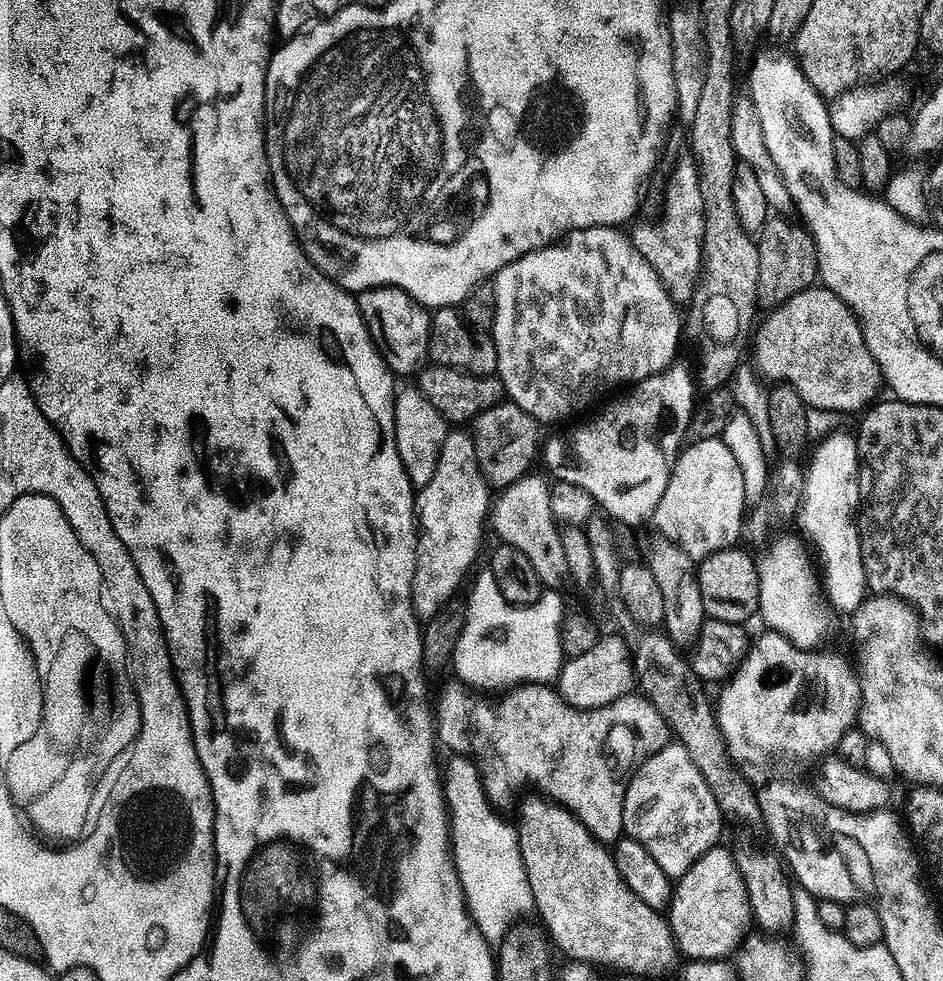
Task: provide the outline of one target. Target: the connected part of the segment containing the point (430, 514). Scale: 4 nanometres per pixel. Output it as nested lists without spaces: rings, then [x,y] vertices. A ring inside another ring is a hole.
[[[452,430],[449,431],[442,442],[441,452],[438,454],[437,465],[434,469],[434,474],[431,475],[431,479],[426,482],[424,487],[421,487],[418,492],[418,539],[416,542],[416,569],[414,570],[414,586],[412,587],[412,605],[416,611],[417,616],[421,618],[431,618],[434,614],[438,614],[438,610],[442,605],[448,603],[457,595],[456,592],[460,588],[460,583],[464,580],[464,575],[468,571],[473,571],[472,563],[476,560],[476,555],[480,552],[480,543],[484,540],[484,528],[486,532],[486,521],[490,516],[490,496],[488,500],[488,492],[490,493],[490,485],[484,478],[484,472],[480,469],[478,462],[478,454],[476,453],[476,442],[471,431],[460,432],[464,430]]]

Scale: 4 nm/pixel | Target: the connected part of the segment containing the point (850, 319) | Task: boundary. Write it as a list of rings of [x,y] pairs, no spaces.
[[[813,286],[794,294],[786,303],[779,305],[764,324],[756,340],[754,364],[760,376],[772,382],[783,382],[794,386],[809,409],[821,408],[824,412],[865,411],[881,395],[882,377],[880,367],[864,341],[864,330],[852,311],[823,286]]]

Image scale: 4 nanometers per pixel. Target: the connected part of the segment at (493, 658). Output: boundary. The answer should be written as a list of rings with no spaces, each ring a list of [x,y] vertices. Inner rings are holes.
[[[484,566],[478,572],[472,593],[466,596],[462,634],[452,651],[450,664],[456,667],[455,679],[481,693],[496,692],[499,688],[512,690],[527,684],[551,685],[566,659],[561,636],[566,619],[563,598],[545,590],[533,604],[508,604],[498,590],[498,582],[494,582],[491,567]]]

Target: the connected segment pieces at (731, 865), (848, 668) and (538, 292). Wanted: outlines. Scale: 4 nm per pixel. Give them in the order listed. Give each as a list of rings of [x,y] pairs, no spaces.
[[[717,846],[706,850],[706,854],[675,881],[666,919],[681,957],[718,960],[739,949],[744,937],[749,935],[748,924],[753,923],[753,917],[746,884],[728,848]]]
[[[768,630],[751,641],[750,647],[744,654],[744,661],[736,667],[736,671],[728,677],[724,688],[720,692],[720,704],[715,705],[716,723],[720,725],[720,733],[724,736],[724,743],[727,745],[728,755],[733,761],[745,760],[748,764],[760,764],[763,760],[772,760],[775,756],[820,756],[824,758],[835,749],[836,743],[842,738],[846,730],[850,730],[857,723],[860,713],[860,683],[854,671],[853,665],[848,664],[840,656],[819,656],[819,651],[795,648],[786,637],[778,635],[777,632]]]
[[[616,226],[611,228],[577,228],[576,231],[567,233],[563,238],[547,244],[546,247],[536,248],[522,258],[510,262],[494,277],[496,317],[492,323],[490,335],[498,354],[498,362],[496,363],[498,379],[504,385],[507,399],[522,410],[526,410],[526,414],[539,420],[541,425],[548,426],[555,420],[576,416],[579,412],[586,411],[599,396],[614,391],[619,384],[633,386],[641,380],[663,372],[677,359],[676,347],[680,344],[680,316],[676,313],[678,306],[668,297],[668,291],[665,290],[664,283],[658,278],[656,271],[634,250],[631,239],[625,233],[623,236],[620,232],[623,231]]]

